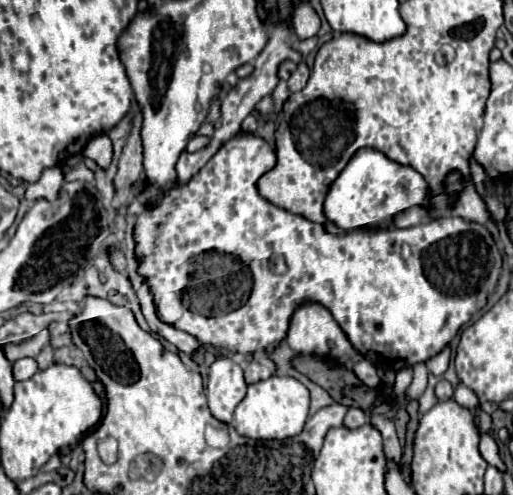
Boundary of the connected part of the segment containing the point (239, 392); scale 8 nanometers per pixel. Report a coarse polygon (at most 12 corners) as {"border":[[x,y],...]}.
{"border":[[219,355],[209,367],[207,399],[219,421],[231,423],[247,385],[241,365]]}

